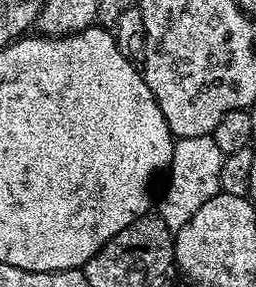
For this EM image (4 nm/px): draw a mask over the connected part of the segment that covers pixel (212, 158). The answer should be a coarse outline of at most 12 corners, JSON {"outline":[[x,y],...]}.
{"outline":[[179,138],[158,215],[177,230],[220,192],[225,154]]}

